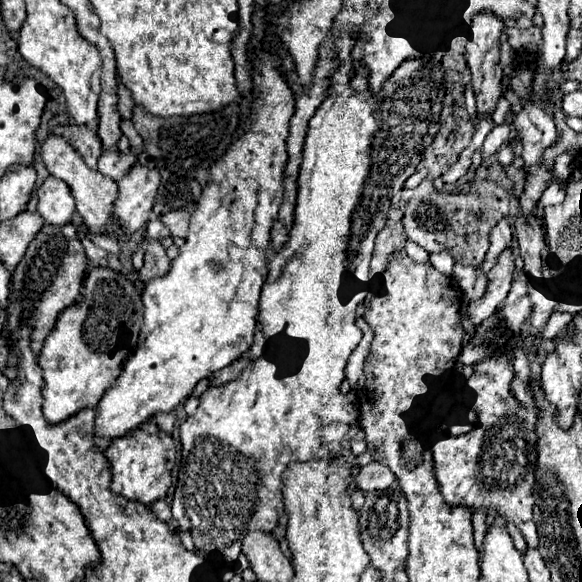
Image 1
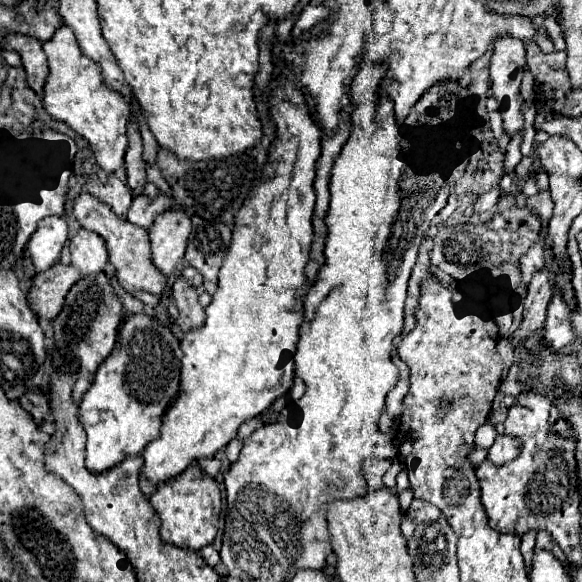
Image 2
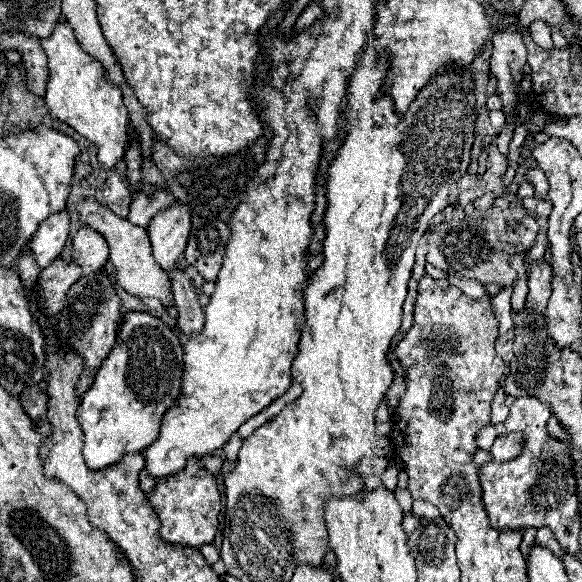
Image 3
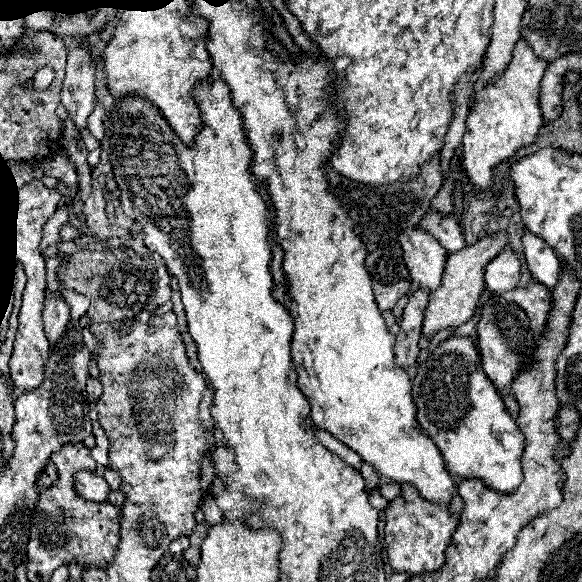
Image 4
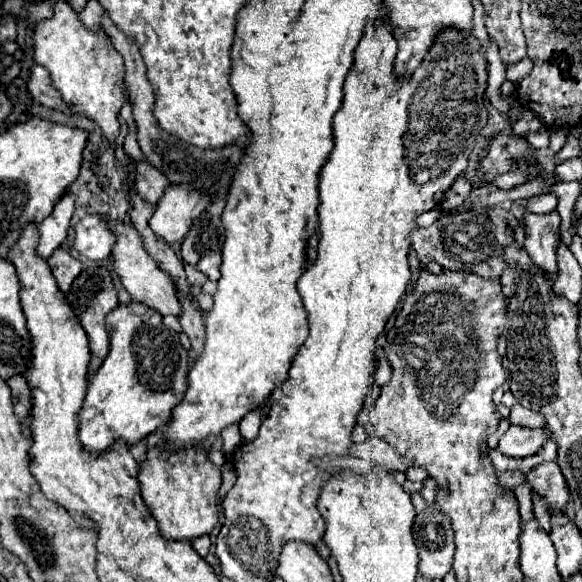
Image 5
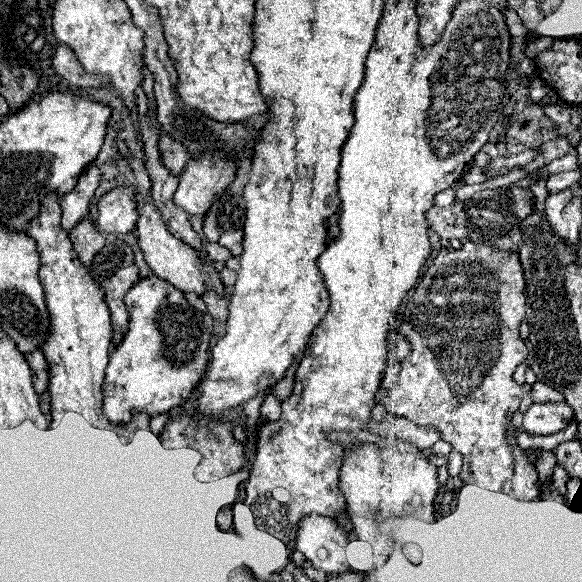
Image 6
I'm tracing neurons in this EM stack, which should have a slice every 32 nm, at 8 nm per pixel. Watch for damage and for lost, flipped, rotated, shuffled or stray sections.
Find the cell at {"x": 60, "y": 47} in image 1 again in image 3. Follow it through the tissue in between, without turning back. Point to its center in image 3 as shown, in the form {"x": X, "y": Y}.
{"x": 79, "y": 92}

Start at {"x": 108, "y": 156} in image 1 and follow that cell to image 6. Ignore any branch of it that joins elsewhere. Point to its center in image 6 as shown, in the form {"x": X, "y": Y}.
{"x": 175, "y": 157}

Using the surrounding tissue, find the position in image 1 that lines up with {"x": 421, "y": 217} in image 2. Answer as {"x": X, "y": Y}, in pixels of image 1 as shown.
{"x": 390, "y": 182}

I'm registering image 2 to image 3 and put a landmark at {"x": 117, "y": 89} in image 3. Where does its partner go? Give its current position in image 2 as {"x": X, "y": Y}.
{"x": 117, "y": 89}

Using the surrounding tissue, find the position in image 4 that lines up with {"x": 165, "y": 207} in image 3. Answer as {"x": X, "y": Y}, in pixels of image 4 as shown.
{"x": 427, "y": 236}

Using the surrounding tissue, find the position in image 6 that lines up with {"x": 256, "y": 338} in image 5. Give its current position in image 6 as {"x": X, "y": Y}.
{"x": 278, "y": 315}

